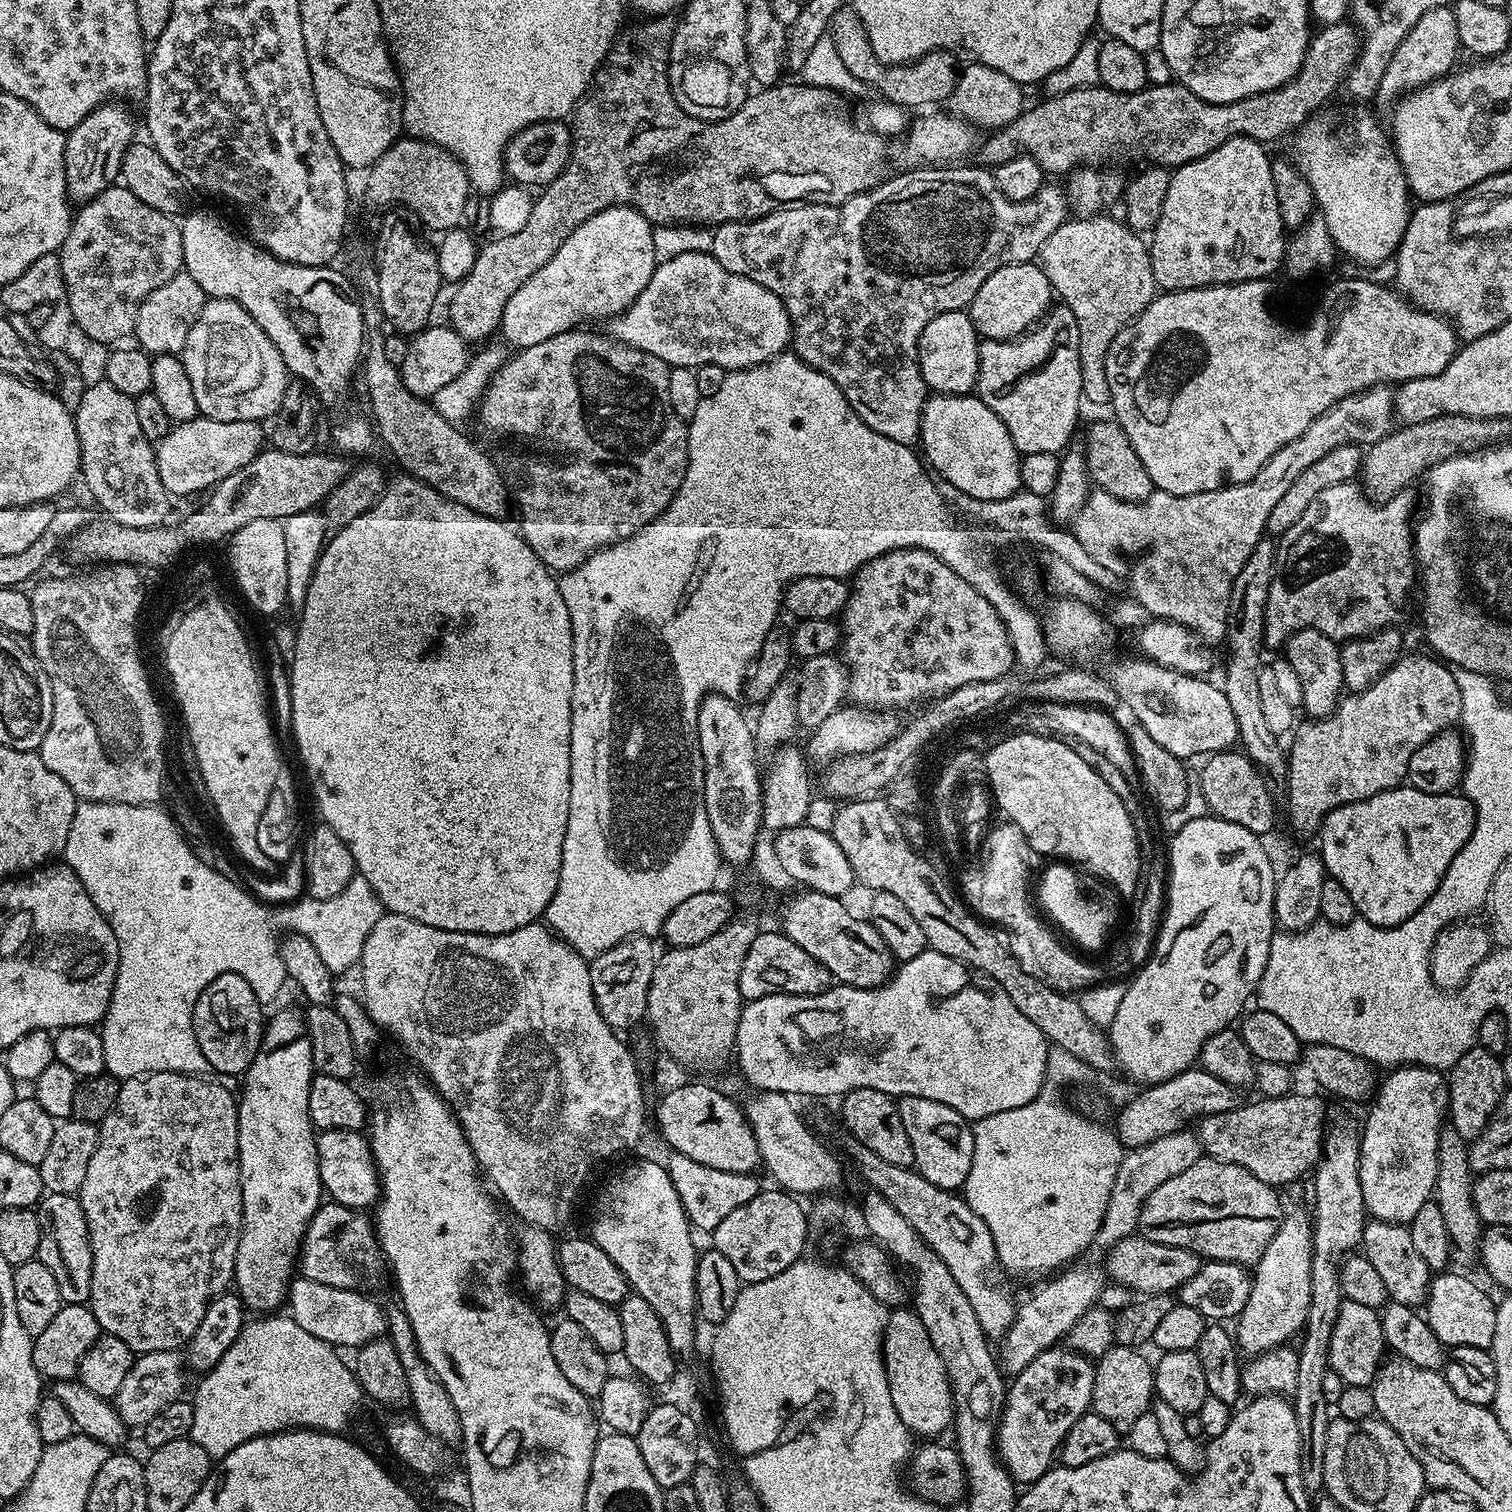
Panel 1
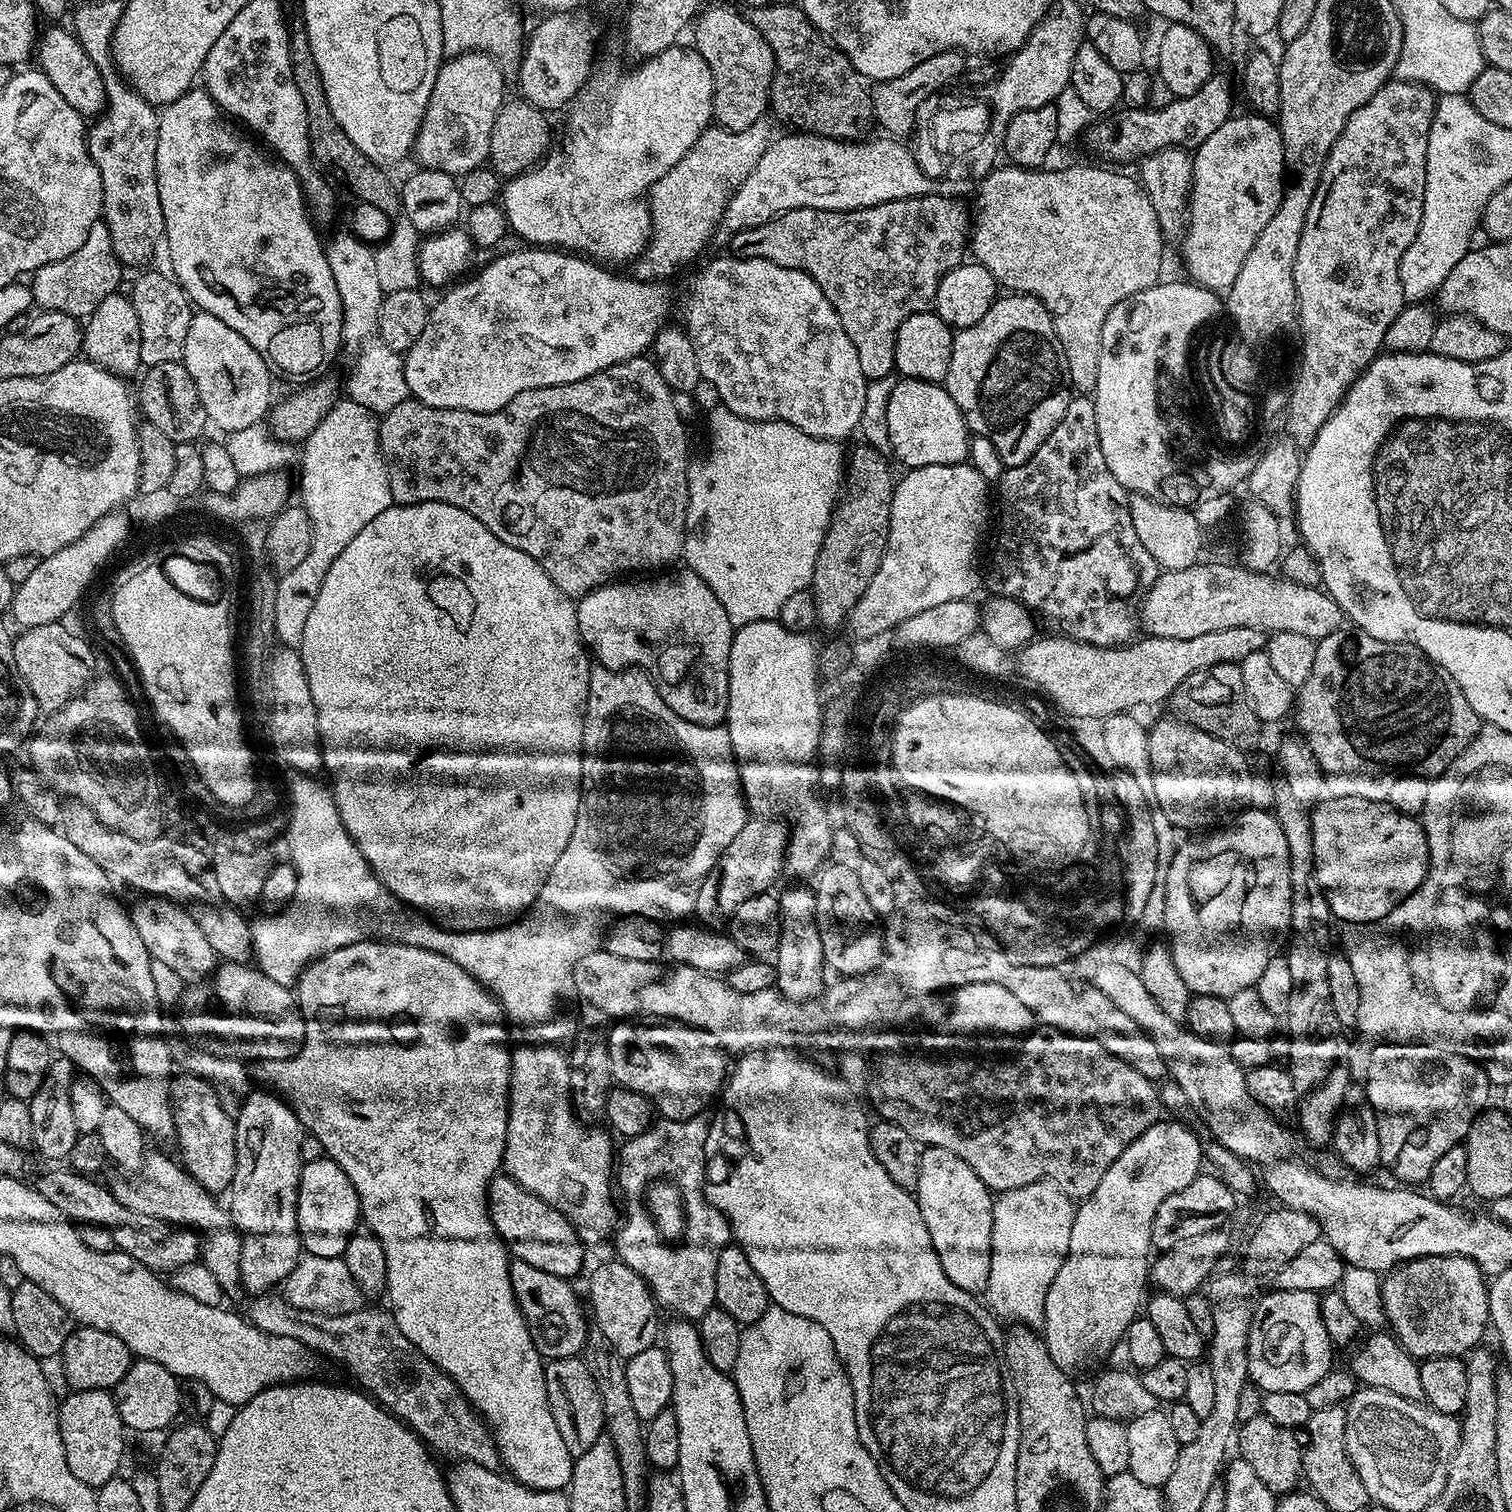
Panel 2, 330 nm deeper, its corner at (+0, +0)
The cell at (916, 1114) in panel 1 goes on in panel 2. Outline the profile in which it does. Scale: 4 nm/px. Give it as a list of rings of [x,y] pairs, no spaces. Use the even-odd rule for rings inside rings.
[[[925,1147],[920,1154],[918,1186],[914,1190],[922,1222],[930,1230],[930,1242],[942,1262],[942,1270],[958,1290],[973,1294],[987,1293],[990,1282],[990,1254],[992,1253],[993,1193],[950,1150]]]

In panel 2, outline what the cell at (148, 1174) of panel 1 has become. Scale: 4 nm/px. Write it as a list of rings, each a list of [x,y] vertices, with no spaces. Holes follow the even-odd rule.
[[[191,1074],[173,1075],[172,1077],[172,1113],[176,1134],[174,1144],[180,1147],[179,1163],[192,1179],[197,1180],[204,1189],[213,1194],[227,1193],[234,1178],[236,1161],[236,1121],[220,1104],[220,1095],[212,1089],[211,1084],[201,1076]]]

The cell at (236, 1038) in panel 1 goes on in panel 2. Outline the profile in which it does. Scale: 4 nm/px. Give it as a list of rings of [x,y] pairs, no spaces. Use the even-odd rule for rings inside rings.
[[[363,940],[342,946],[318,957],[313,964],[306,965],[298,981],[298,1003],[304,1019],[303,1044],[290,1060],[265,1060],[262,1066],[253,1067],[251,1079],[260,1083],[257,1085],[267,1086],[281,1100],[291,1104],[305,1133],[316,1136],[318,1142],[322,1142],[325,1157],[338,1162],[338,1166],[346,1170],[350,1182],[354,1182],[354,1190],[360,1199],[363,1227],[373,1232],[378,1242],[382,1242],[382,1251],[386,1253],[387,1307],[396,1319],[398,1330],[410,1338],[417,1352],[434,1362],[438,1370],[446,1373],[460,1387],[460,1393],[472,1403],[472,1407],[488,1425],[492,1439],[496,1442],[496,1451],[500,1453],[500,1464],[507,1469],[512,1479],[527,1488],[551,1492],[567,1489],[574,1458],[570,1450],[566,1450],[562,1434],[558,1434],[554,1414],[550,1414],[544,1381],[545,1361],[530,1338],[530,1330],[514,1298],[508,1273],[508,1250],[496,1235],[488,1213],[488,1182],[501,1171],[504,1163],[508,1089],[512,1086],[512,1053],[509,1045],[504,1045],[508,1040],[508,1032],[504,1029],[506,1017],[500,1001],[476,977],[466,974],[462,966],[450,962],[450,958],[442,958],[432,950],[418,950],[418,946],[391,944],[389,940]]]

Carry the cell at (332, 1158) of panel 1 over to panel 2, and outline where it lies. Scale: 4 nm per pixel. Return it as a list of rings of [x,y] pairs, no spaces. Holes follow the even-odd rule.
[[[327,1158],[301,1167],[296,1213],[303,1251],[318,1258],[343,1257],[346,1242],[357,1231],[362,1220],[360,1199],[354,1190],[354,1182],[350,1182],[346,1170],[342,1170],[338,1162]]]

